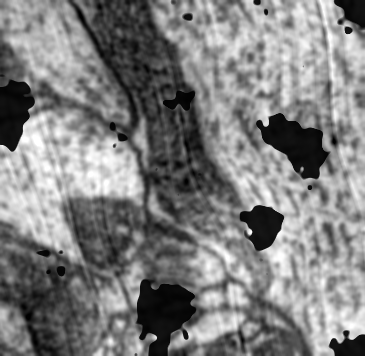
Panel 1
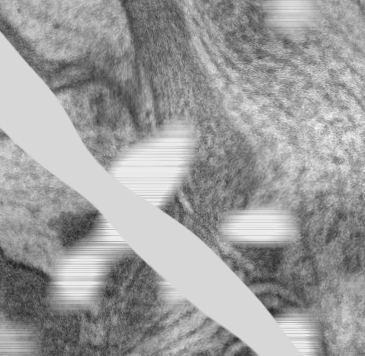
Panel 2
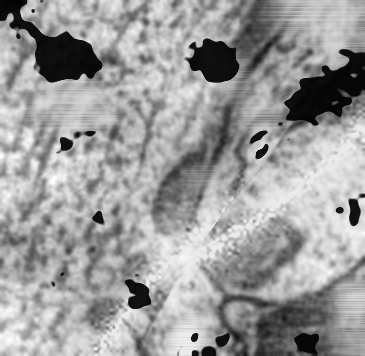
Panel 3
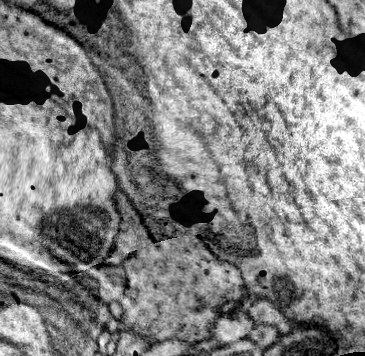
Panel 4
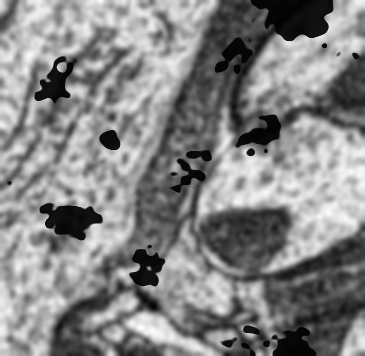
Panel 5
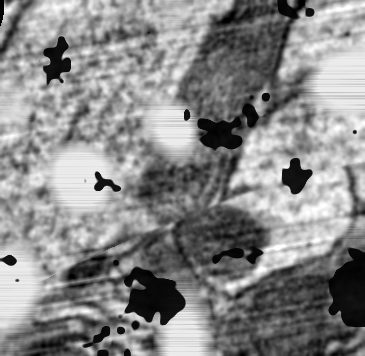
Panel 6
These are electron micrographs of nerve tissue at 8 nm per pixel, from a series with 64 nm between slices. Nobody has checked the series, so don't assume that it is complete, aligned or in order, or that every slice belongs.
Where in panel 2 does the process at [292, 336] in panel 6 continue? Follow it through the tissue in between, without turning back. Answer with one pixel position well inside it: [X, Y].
[47, 335]

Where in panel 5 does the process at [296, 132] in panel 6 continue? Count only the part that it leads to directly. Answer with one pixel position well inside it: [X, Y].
[276, 202]

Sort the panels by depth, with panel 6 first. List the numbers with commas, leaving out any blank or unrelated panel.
6, 2, 1, 5, 4, 3

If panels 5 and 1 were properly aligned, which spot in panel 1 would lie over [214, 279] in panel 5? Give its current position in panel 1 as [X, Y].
[134, 272]

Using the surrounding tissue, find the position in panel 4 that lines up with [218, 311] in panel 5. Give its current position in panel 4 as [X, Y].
[147, 307]

